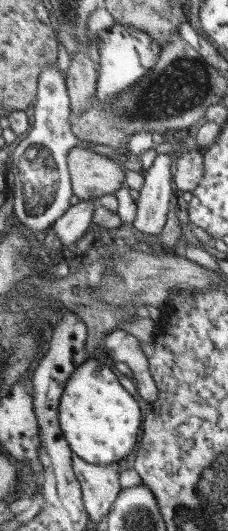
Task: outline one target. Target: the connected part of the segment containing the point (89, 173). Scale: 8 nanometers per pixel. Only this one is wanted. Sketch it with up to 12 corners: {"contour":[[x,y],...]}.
{"contour":[[77,146],[69,153],[80,199],[113,194],[119,161]]}

